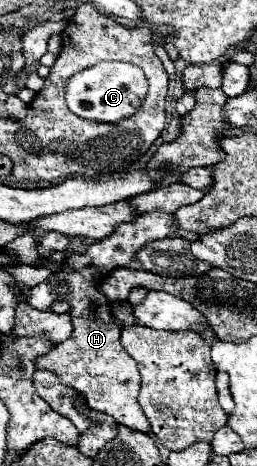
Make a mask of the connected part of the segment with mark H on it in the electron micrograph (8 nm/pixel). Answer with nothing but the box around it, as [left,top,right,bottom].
[36,211,178,431]

